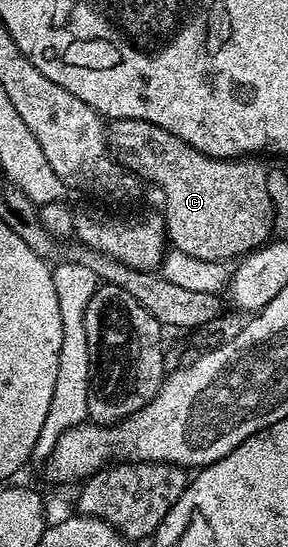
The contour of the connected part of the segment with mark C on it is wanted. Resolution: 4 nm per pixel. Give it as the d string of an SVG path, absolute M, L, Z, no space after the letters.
M140 119L114 120L109 143L127 154L126 170L144 184L156 183L167 194L166 238L172 248L201 261L235 261L258 251L272 238L272 194L266 188L269 167L262 158L209 157L169 129Z

